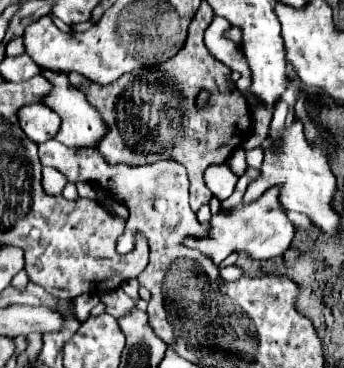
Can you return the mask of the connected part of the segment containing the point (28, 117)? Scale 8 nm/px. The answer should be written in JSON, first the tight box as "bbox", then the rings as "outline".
{"bbox":[18,104,60,144],"outline":[[[44,104],[22,106],[18,110],[18,122],[22,124],[22,130],[26,132],[26,136],[30,136],[30,140],[34,140],[36,144],[42,144],[54,138],[54,134],[60,128],[58,114],[54,114]]]}

